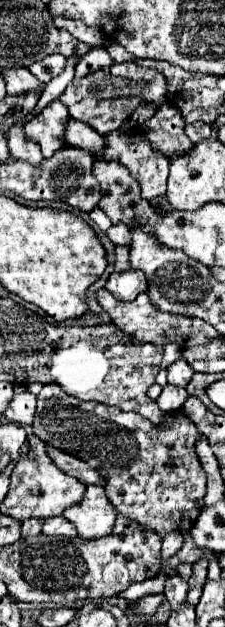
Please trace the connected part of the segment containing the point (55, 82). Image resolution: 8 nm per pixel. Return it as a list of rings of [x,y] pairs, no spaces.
[[[67,58],[67,66],[65,66],[65,70],[45,86],[45,90],[41,92],[39,102],[37,102],[35,110],[31,112],[31,116],[33,116],[33,114],[39,114],[39,112],[49,104],[49,102],[53,102],[53,100],[57,100],[57,98],[61,96],[61,92],[63,92],[63,90],[67,88],[67,84],[73,80],[75,64],[77,64],[77,60],[75,60],[75,58]]]

